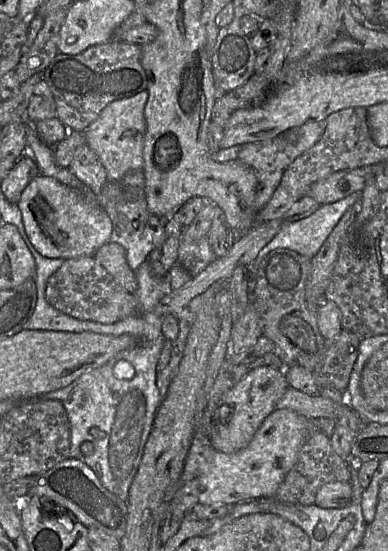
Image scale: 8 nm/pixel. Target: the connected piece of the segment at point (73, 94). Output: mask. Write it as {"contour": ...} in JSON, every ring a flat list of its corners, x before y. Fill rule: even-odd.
{"contour":[[110,40,76,55,58,53,43,72,56,104,56,117,69,131,85,132,111,102,147,90,141,65,141,46]]}

